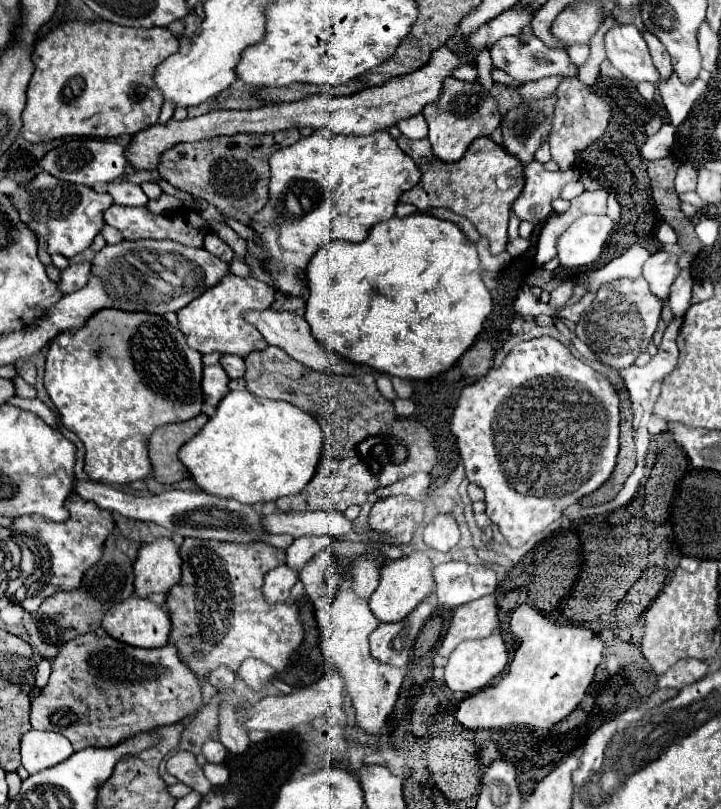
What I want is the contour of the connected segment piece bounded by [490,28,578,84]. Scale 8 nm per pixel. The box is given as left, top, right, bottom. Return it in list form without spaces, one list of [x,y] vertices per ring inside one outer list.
[[[530,28],[522,34],[518,34],[518,36],[506,36],[506,38],[498,40],[498,44],[494,44],[494,48],[490,48],[490,56],[492,56],[492,68],[504,70],[508,76],[518,80],[520,84],[540,80],[540,78],[546,78],[546,76],[568,78],[568,76],[578,74],[578,68],[570,64],[570,58],[566,54],[566,50],[548,48],[540,38],[536,38],[532,34]]]

